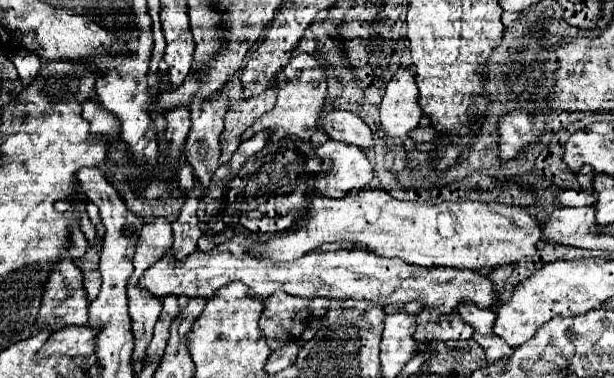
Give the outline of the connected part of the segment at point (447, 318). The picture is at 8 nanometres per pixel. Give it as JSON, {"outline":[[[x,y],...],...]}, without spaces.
{"outline":[[[422,309],[420,313],[420,323],[416,327],[414,339],[418,343],[424,341],[460,341],[460,339],[470,339],[474,333],[474,327],[468,325],[458,313],[452,315],[442,315],[438,323],[428,321],[428,311]]]}

